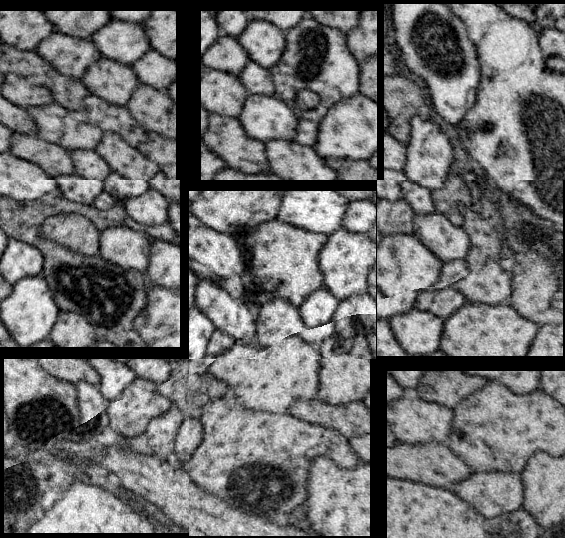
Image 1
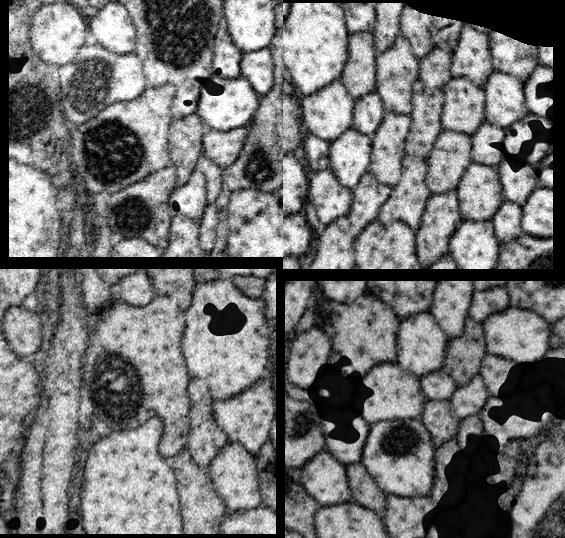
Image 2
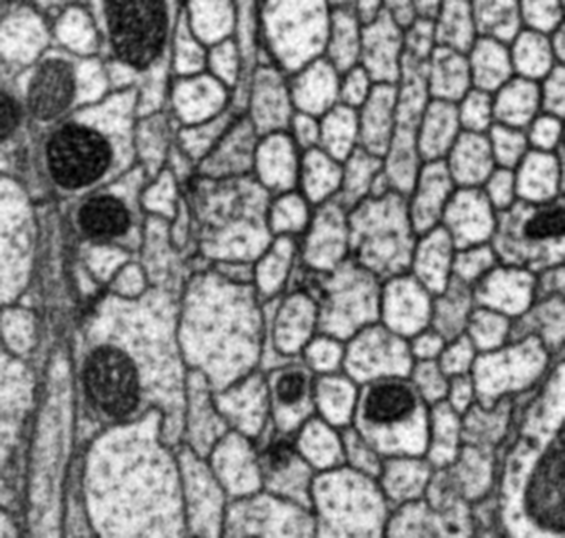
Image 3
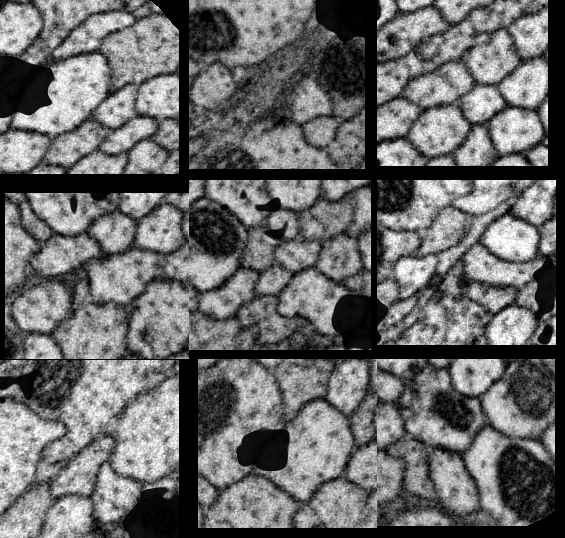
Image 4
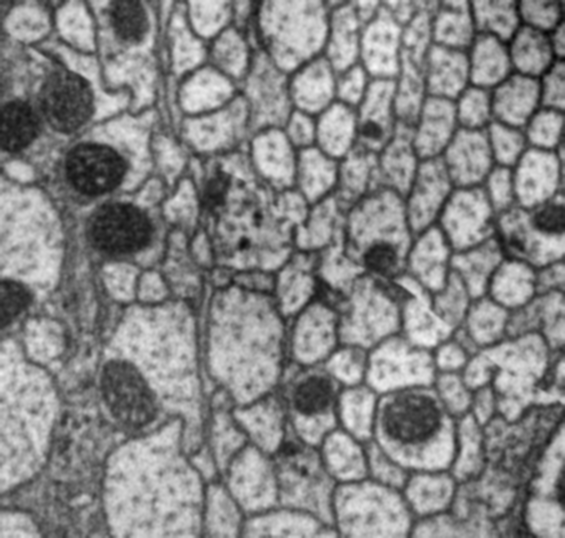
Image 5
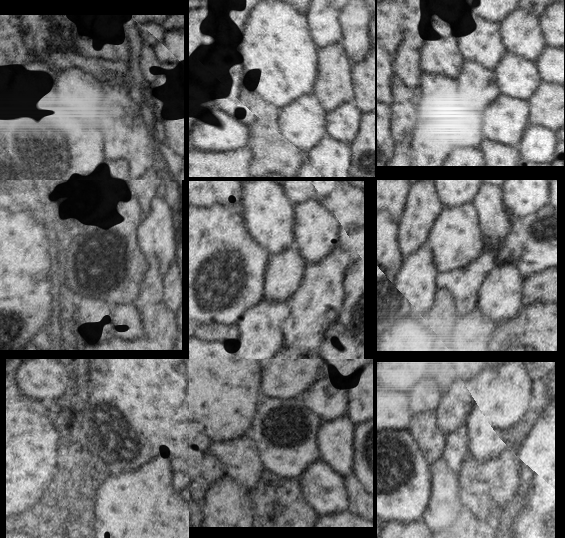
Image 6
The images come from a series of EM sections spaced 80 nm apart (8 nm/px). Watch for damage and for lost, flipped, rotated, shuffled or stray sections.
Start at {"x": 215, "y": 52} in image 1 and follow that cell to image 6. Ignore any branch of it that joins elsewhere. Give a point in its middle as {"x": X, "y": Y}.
{"x": 502, "y": 158}

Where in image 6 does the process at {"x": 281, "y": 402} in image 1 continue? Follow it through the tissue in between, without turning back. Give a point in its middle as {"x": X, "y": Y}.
{"x": 223, "y": 390}

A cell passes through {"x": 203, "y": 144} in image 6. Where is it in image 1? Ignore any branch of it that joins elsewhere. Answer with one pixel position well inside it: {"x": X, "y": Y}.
{"x": 28, "y": 311}

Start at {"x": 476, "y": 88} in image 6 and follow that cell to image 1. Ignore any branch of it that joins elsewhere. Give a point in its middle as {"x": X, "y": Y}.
{"x": 122, "y": 40}

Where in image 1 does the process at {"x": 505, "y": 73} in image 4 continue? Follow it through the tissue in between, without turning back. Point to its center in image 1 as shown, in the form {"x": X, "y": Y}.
{"x": 107, "y": 79}

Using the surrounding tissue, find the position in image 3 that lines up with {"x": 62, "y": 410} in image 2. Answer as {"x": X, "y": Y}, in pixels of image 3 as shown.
{"x": 56, "y": 405}

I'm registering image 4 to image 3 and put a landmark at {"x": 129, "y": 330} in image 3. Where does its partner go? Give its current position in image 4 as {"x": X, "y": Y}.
{"x": 279, "y": 160}

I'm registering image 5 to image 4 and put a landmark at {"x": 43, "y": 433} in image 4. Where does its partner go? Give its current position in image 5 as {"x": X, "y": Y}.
{"x": 164, "y": 438}

